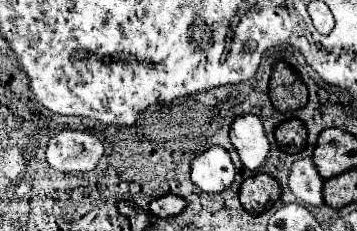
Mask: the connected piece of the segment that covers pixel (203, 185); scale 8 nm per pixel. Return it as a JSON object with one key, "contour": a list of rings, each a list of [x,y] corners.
{"contour":[[[221,146],[209,148],[191,162],[191,180],[203,192],[223,192],[235,180],[235,166]]]}

